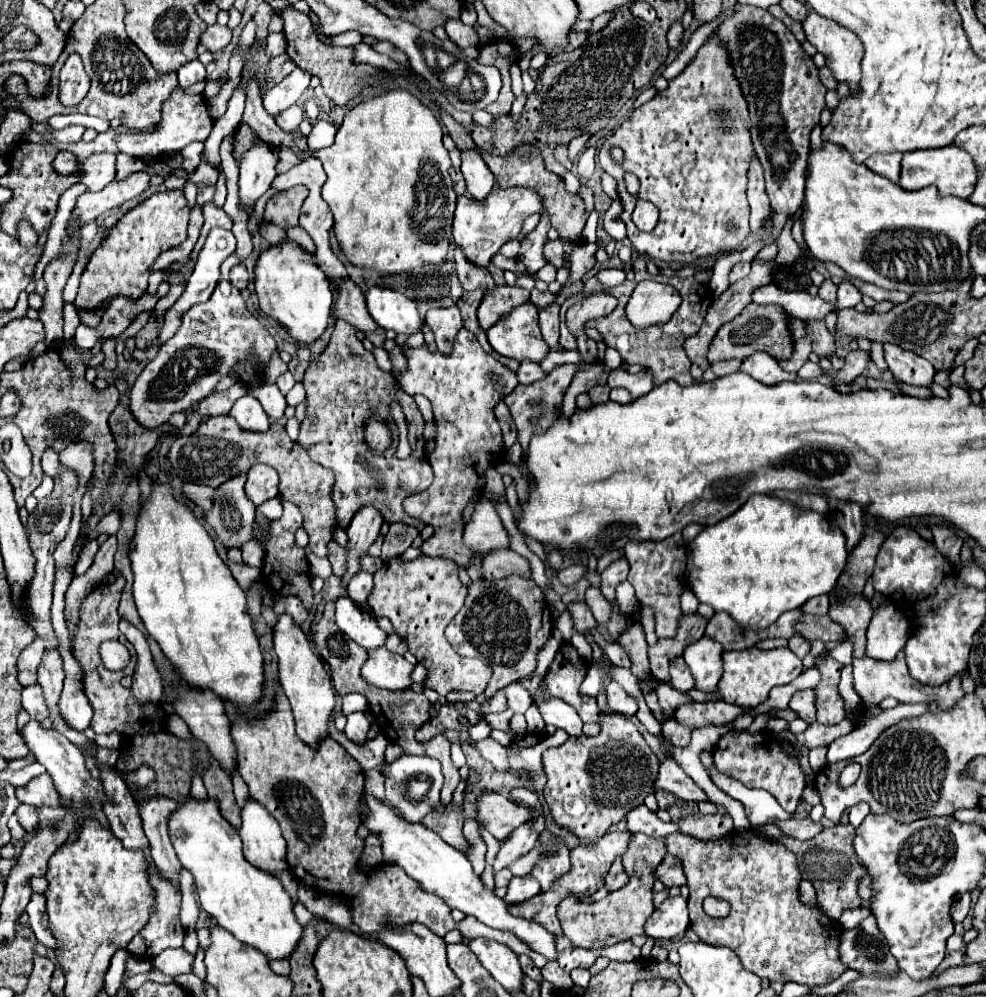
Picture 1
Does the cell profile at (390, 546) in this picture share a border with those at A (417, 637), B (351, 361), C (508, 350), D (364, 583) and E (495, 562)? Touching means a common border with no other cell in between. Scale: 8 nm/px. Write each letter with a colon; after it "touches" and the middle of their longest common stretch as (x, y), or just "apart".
A: touches (391, 558)
B: touches (400, 521)
C: apart
D: apart
E: apart

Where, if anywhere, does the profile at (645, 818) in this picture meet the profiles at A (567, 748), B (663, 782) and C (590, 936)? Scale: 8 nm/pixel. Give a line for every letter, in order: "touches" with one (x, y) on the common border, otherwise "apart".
A: touches (632, 809)
B: apart
C: touches (647, 835)

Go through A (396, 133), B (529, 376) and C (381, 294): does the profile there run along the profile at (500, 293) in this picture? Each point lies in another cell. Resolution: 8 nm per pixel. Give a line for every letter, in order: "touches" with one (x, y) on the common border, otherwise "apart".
A: apart
B: apart
C: apart

